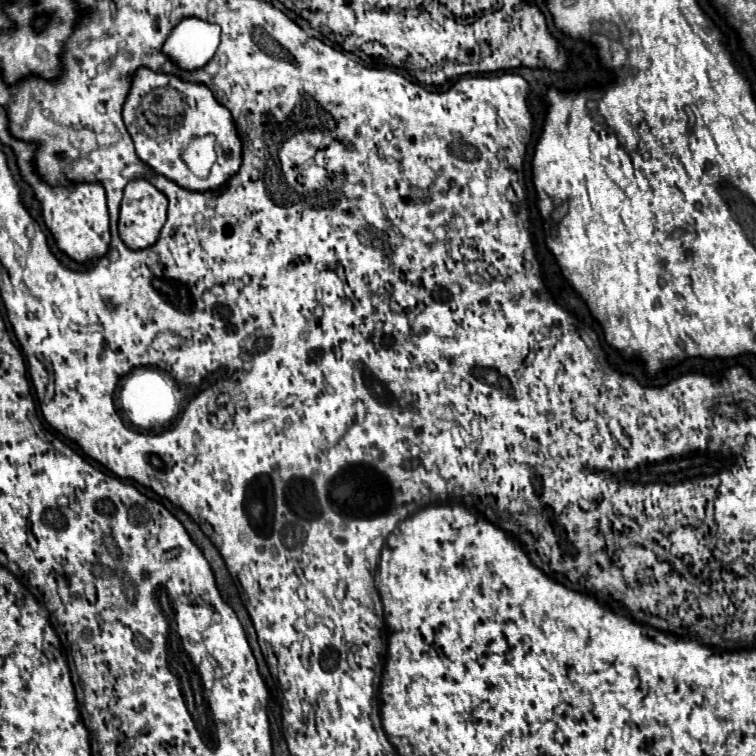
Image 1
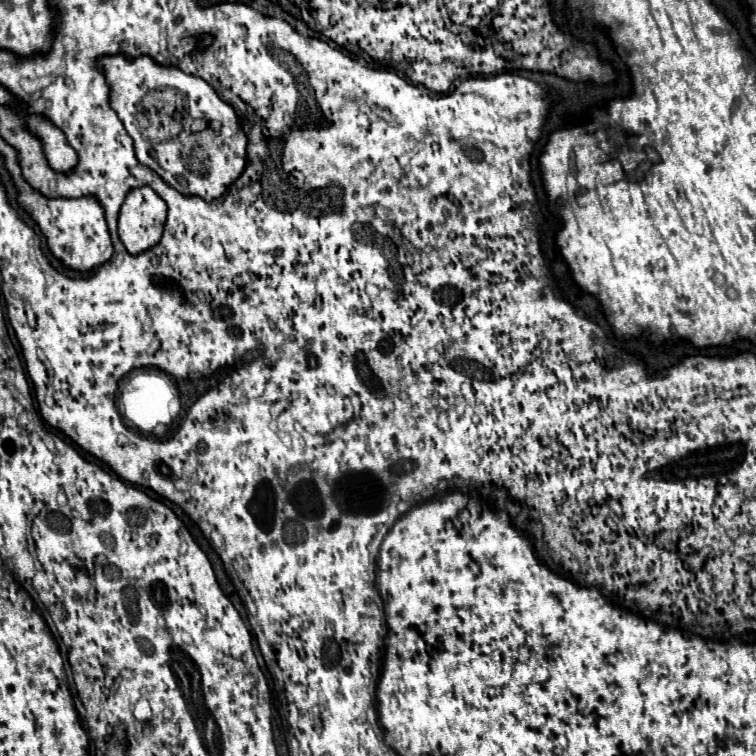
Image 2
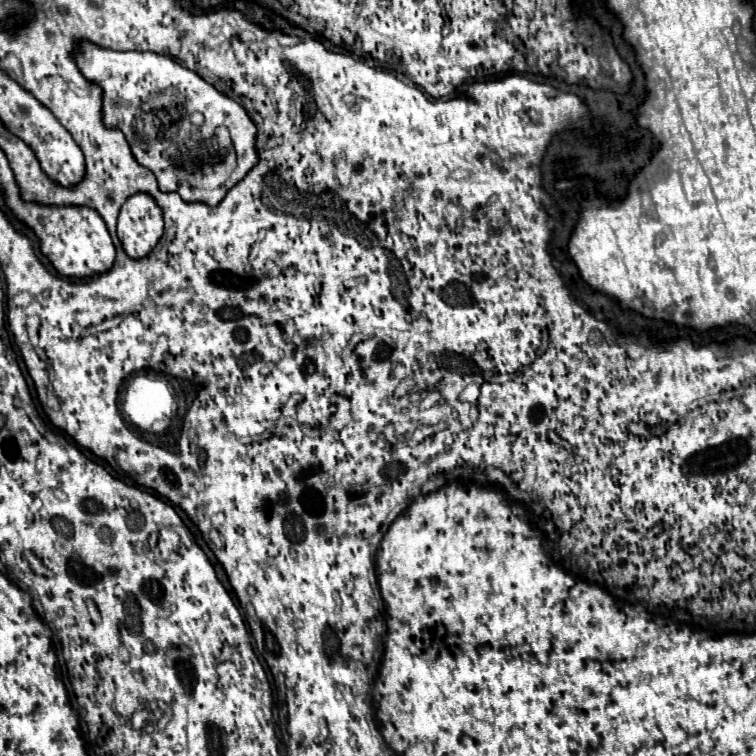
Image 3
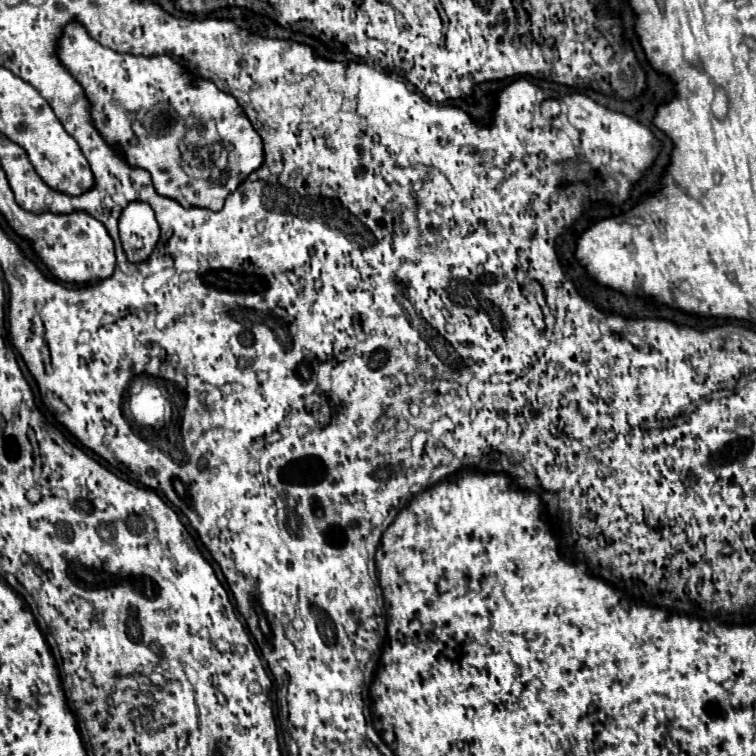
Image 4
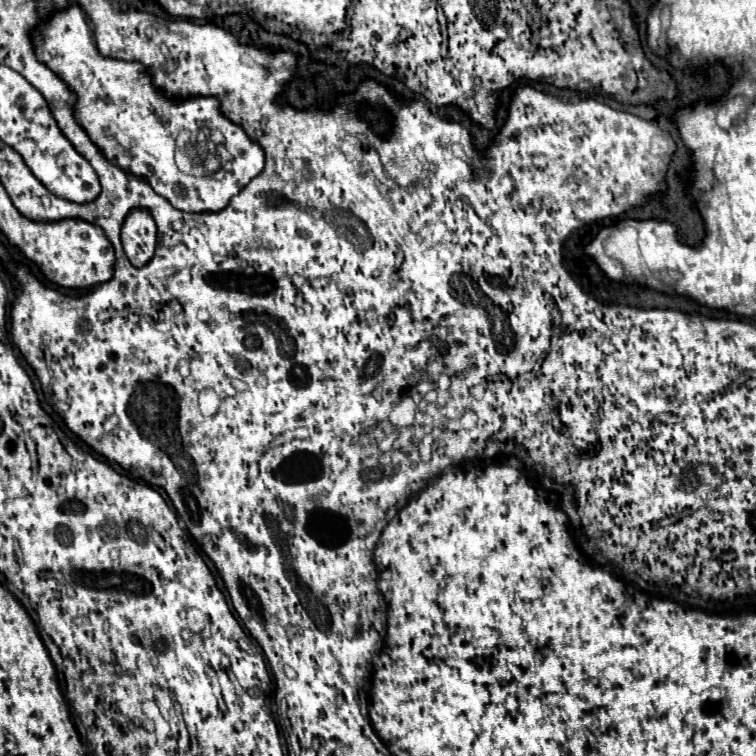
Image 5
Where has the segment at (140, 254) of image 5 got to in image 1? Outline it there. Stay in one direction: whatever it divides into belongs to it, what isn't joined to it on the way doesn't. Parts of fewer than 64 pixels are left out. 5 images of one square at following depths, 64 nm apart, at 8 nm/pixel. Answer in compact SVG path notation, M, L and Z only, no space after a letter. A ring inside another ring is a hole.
M146 178L130 180L124 188L124 198L120 204L120 222L118 222L120 238L124 240L124 244L132 250L142 250L152 246L166 222L166 208L168 208L168 198L152 182L148 182Z

